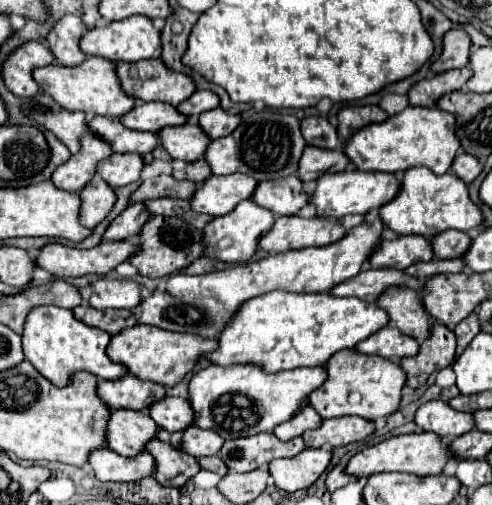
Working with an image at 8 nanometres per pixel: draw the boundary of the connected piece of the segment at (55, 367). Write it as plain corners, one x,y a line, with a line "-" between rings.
53,305
33,307
23,329
23,353
25,359
57,387
65,387
69,375
75,371
87,371
99,379
119,379
127,369
107,357
105,347
109,339
111,335
107,335
107,331
99,331
97,327
77,321
67,309

